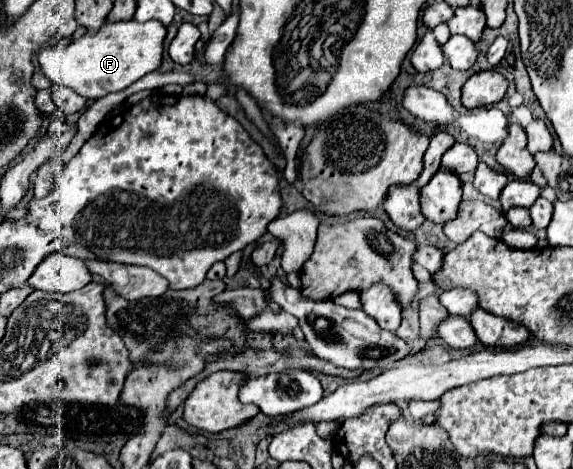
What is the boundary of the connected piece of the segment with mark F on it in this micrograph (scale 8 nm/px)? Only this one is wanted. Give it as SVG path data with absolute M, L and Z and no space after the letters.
M158 20L136 22L106 22L96 32L86 32L70 44L56 44L42 48L38 52L38 64L42 74L58 86L66 86L82 94L86 100L98 100L110 92L120 92L160 68L162 50L164 50L166 28Z

